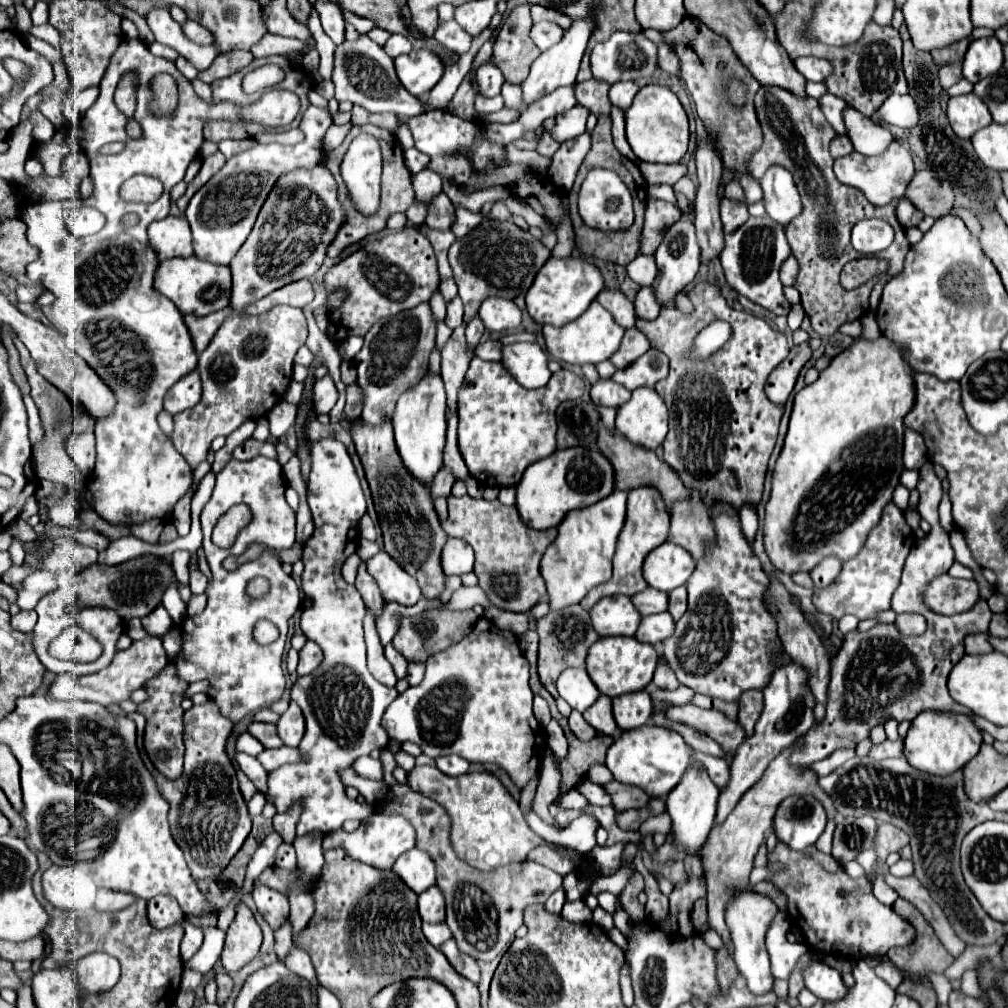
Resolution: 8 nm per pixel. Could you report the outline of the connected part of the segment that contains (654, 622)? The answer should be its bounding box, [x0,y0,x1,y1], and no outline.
[635,612,675,644]

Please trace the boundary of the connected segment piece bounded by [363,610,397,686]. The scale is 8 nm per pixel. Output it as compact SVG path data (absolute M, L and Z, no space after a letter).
M367 610L365 620L363 620L365 642L367 642L367 664L371 674L381 680L385 686L395 686L397 676L393 674L393 668L389 660L383 654L383 644L379 640L377 628L375 628L375 616Z

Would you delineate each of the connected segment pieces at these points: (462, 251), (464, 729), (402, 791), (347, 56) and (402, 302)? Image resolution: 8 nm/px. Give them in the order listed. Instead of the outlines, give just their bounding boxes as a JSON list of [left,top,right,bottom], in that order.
[[449,220,551,318],[383,618,545,788],[379,784,563,960],[331,34,421,120],[325,226,441,342]]

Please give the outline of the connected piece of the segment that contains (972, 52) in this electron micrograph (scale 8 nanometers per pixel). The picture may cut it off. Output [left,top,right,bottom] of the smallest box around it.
[963,38,1003,84]

